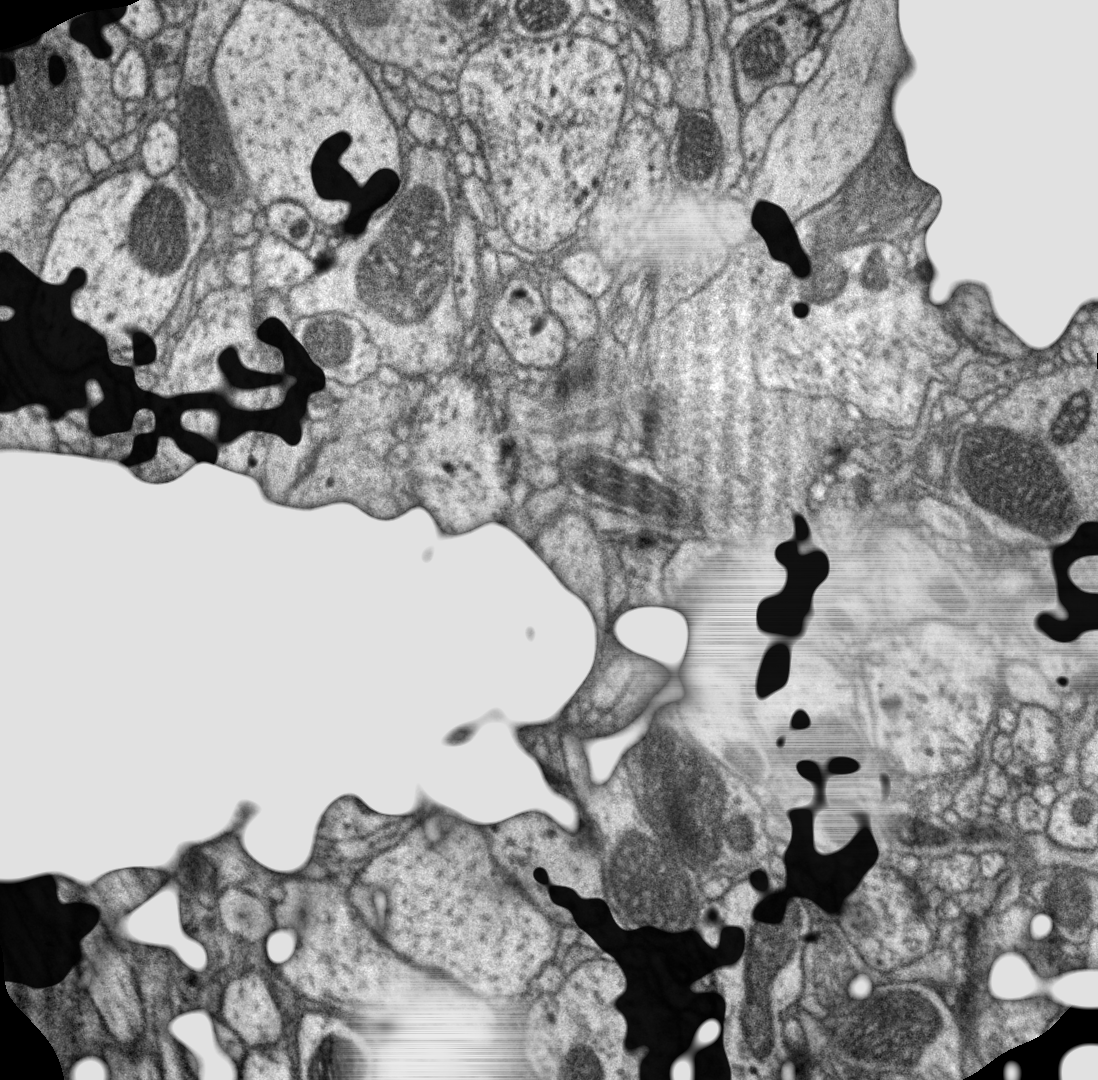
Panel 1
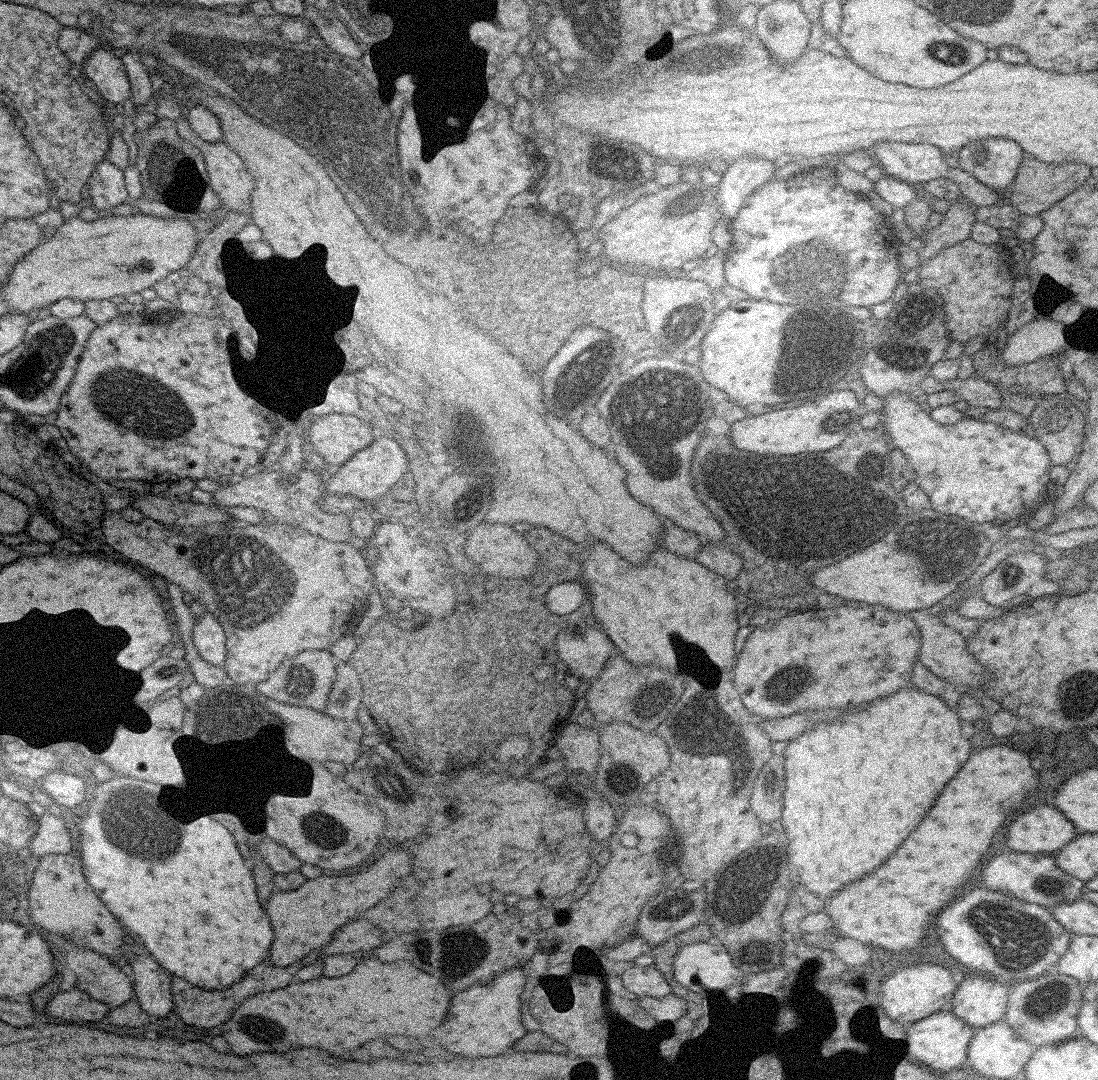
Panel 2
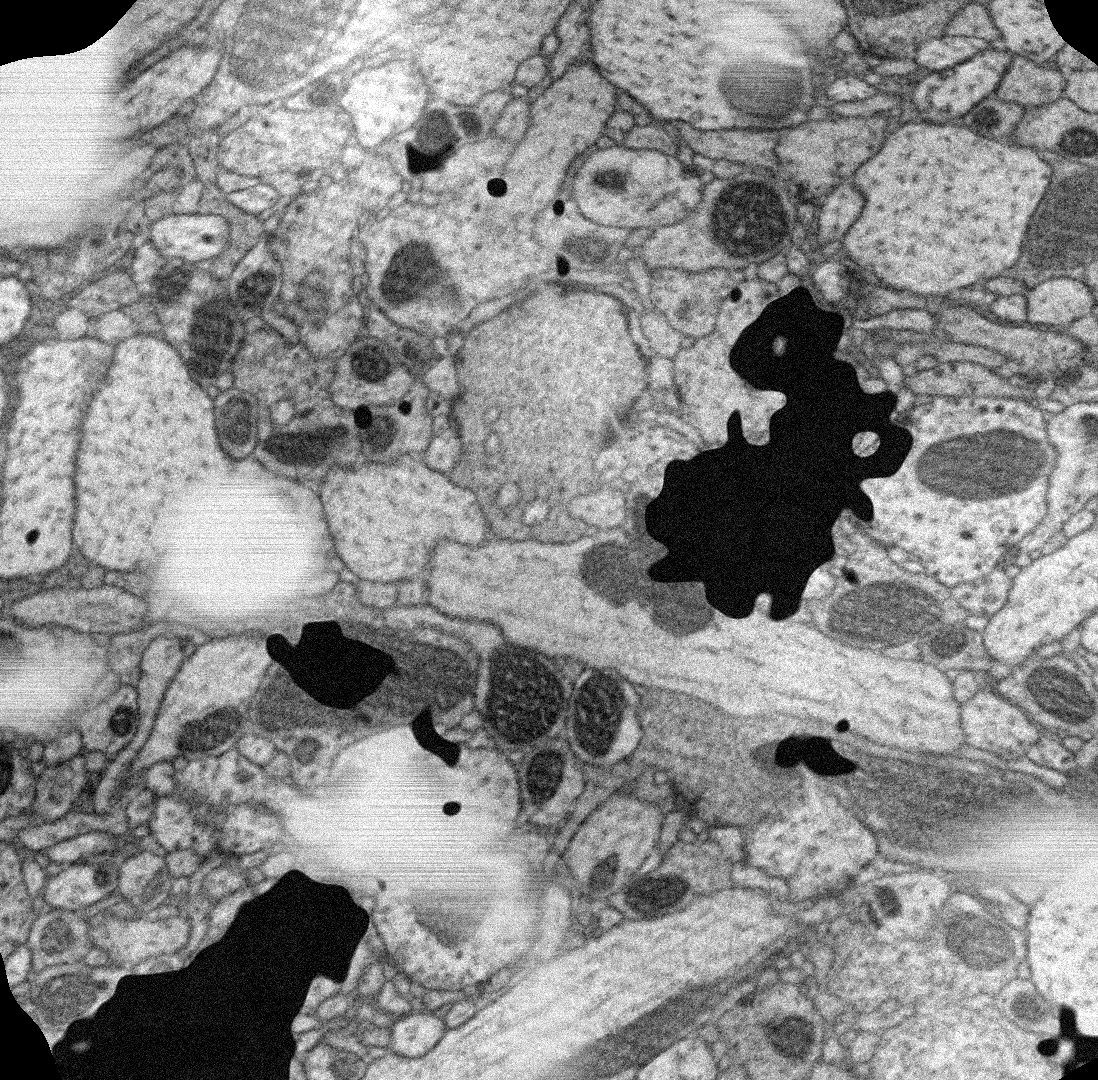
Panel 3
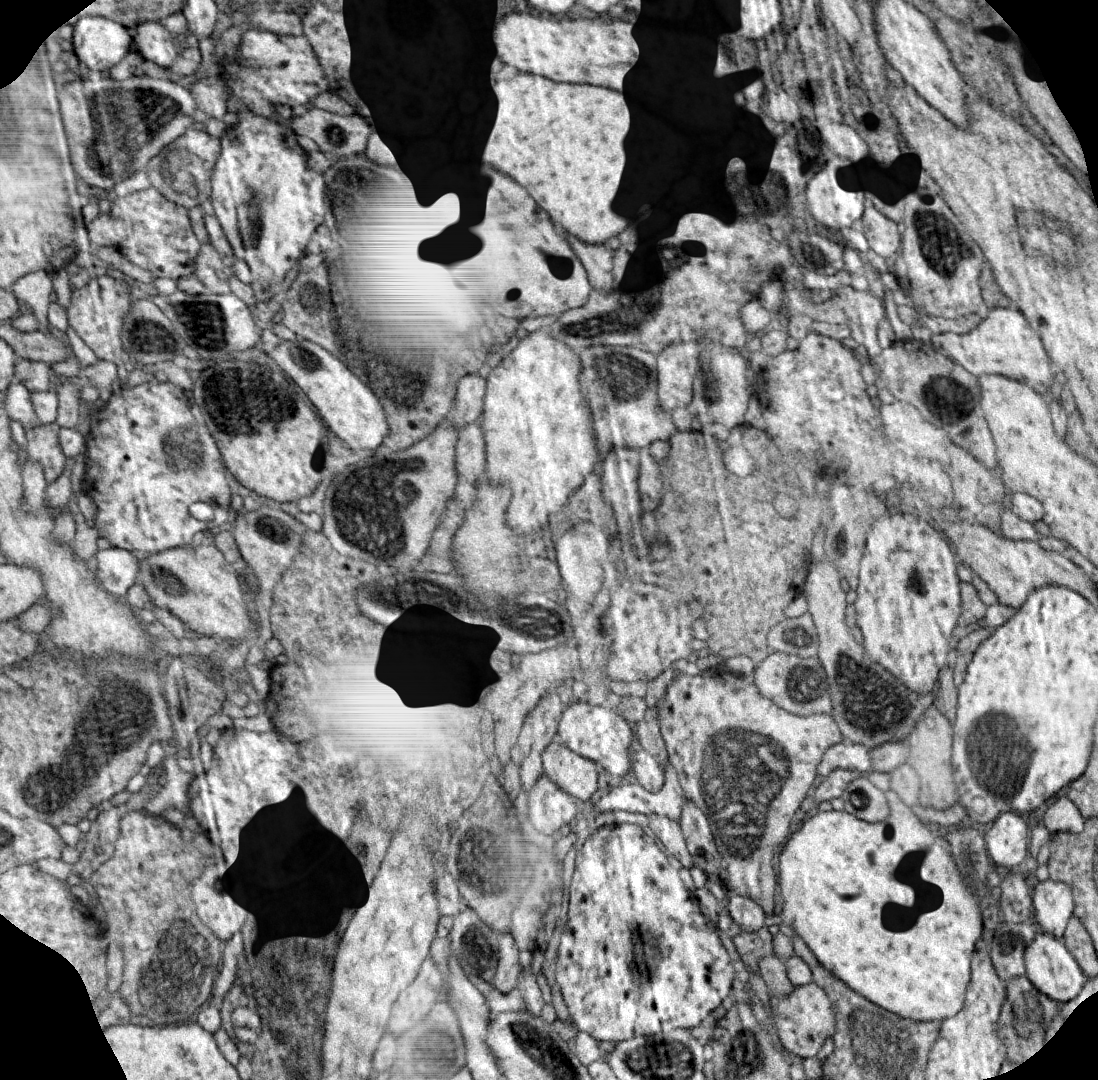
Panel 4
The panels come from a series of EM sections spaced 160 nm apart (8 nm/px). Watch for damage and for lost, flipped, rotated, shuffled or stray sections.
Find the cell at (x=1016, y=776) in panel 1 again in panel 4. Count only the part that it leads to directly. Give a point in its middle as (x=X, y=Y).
(x=43, y=445)

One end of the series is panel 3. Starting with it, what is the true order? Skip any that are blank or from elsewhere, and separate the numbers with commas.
3, 2, 4, 1

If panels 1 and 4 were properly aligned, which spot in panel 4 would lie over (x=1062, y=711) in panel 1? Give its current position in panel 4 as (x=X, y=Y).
(x=13, y=476)

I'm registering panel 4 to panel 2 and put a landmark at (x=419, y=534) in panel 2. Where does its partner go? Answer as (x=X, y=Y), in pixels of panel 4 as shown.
(x=611, y=655)

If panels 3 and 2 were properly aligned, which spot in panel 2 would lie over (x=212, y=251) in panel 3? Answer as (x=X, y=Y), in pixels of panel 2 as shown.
(x=709, y=954)

